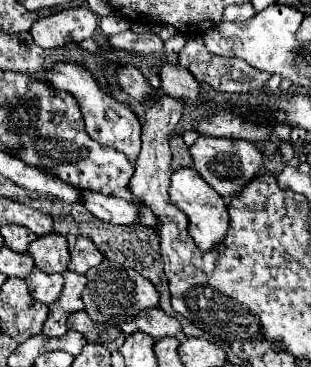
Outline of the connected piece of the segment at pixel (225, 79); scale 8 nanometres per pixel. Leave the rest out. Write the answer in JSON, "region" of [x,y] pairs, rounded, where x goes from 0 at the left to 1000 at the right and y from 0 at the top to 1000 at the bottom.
{"region":[[[646,101],[601,106],[595,128],[576,139],[576,177],[608,188],[633,210],[633,221],[666,226],[691,248],[717,248],[717,253],[768,253],[768,259],[801,253],[814,243],[833,243],[865,215],[865,199],[826,199],[826,188],[801,188],[801,177],[788,177],[788,166],[775,161],[736,161],[736,155],[704,155],[672,144]]]}

